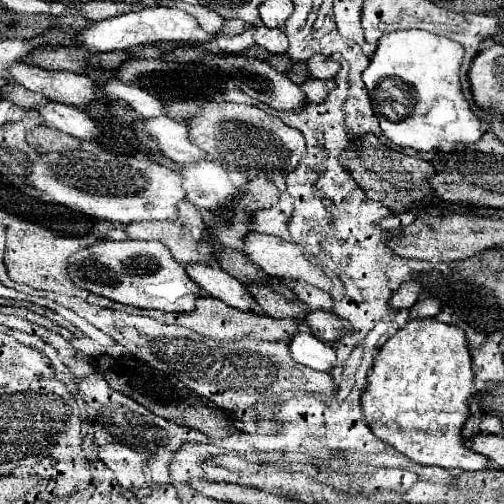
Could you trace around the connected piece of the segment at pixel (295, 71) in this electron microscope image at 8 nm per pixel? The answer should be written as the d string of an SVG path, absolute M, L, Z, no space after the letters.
M297 62L297 64L293 64L293 68L287 72L287 76L289 76L293 82L303 84L303 82L305 82L305 78L309 78L309 70L305 68L305 64L303 64L303 62Z

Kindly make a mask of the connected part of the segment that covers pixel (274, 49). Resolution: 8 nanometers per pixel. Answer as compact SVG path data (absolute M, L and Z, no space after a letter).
M257 26L255 28L255 42L259 46L263 46L265 50L269 50L271 54L285 54L289 48L287 36L283 34L283 30L277 28L267 28L267 26Z

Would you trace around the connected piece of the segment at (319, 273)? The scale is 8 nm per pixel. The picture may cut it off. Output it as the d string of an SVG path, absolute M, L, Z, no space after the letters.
M249 232L245 238L245 254L271 276L309 282L323 292L333 290L333 282L317 264L311 264L311 260L303 256L297 244L259 232Z

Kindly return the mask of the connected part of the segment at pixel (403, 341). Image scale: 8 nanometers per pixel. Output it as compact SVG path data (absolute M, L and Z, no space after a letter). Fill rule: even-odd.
M435 318L409 320L395 336L391 336L379 350L375 364L367 376L367 386L363 392L363 414L377 438L395 446L407 458L441 468L461 468L461 470L487 470L491 460L483 454L473 452L465 446L463 426L471 418L469 398L475 392L475 372L471 350L467 344L467 334L459 326L439 322ZM423 360L431 360L423 368Z

